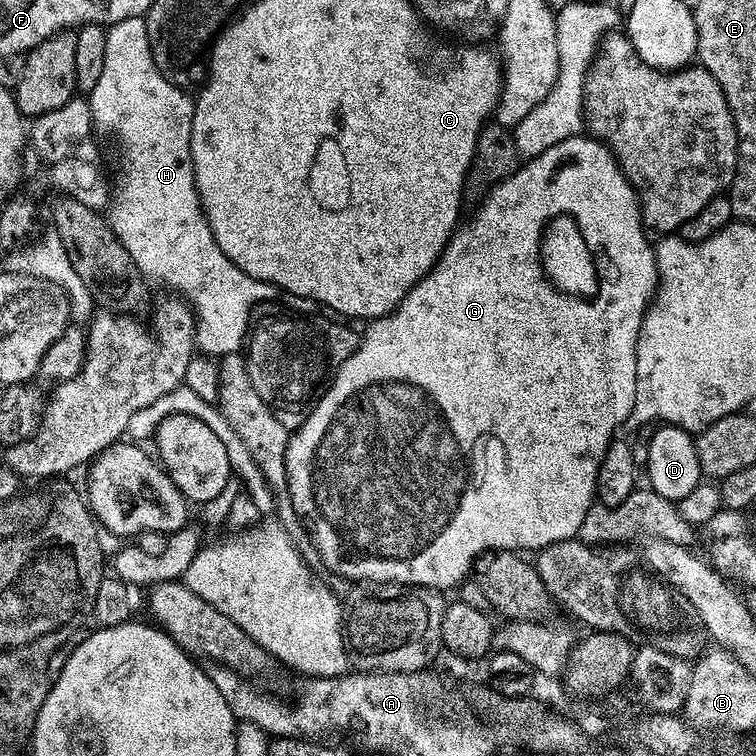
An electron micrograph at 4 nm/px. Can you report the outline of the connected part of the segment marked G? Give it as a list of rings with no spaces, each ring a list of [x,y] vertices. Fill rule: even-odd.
[[[591,135],[571,136],[558,146],[550,146],[550,150],[521,163],[513,176],[507,176],[501,184],[497,184],[483,200],[479,201],[477,208],[480,209],[477,210],[476,217],[473,220],[465,219],[453,232],[452,237],[448,240],[447,248],[440,255],[439,262],[434,265],[431,272],[419,280],[415,288],[409,290],[406,298],[402,298],[402,302],[391,314],[380,316],[365,327],[368,329],[365,330],[364,336],[362,332],[359,337],[358,347],[350,354],[350,358],[346,358],[346,362],[342,362],[342,366],[336,371],[336,375],[332,377],[327,389],[320,396],[312,415],[306,418],[306,422],[301,428],[295,429],[289,435],[286,446],[286,458],[288,459],[286,474],[288,475],[290,502],[296,504],[298,518],[303,520],[308,536],[314,542],[317,550],[320,551],[322,562],[326,562],[328,568],[333,569],[339,576],[345,576],[347,580],[355,581],[356,576],[384,576],[383,583],[385,585],[399,584],[426,588],[440,586],[436,584],[447,584],[448,587],[452,588],[455,584],[463,582],[464,575],[468,571],[469,573],[473,571],[477,560],[493,550],[517,554],[528,554],[524,552],[535,554],[541,548],[550,546],[554,542],[562,542],[575,537],[582,526],[584,512],[590,510],[590,506],[594,503],[598,466],[602,462],[609,444],[619,433],[616,431],[619,430],[620,423],[623,425],[627,421],[628,415],[632,413],[634,345],[638,342],[638,334],[642,330],[644,313],[648,311],[650,297],[656,290],[656,249],[650,246],[650,240],[648,244],[649,233],[644,231],[644,219],[640,216],[640,197],[634,194],[630,181],[625,180],[624,172],[620,169],[620,163],[616,161],[615,154],[601,140],[593,139]],[[564,212],[572,212],[572,216],[576,216],[576,220],[564,220]],[[540,244],[544,244],[544,252],[548,252],[548,248],[552,248],[552,256],[560,256],[560,260],[564,260],[564,264],[568,264],[568,276],[584,276],[584,280],[588,280],[588,288],[572,288],[572,296],[560,296],[560,288],[552,288],[552,284],[545,282],[544,273],[536,262],[540,256]]]

